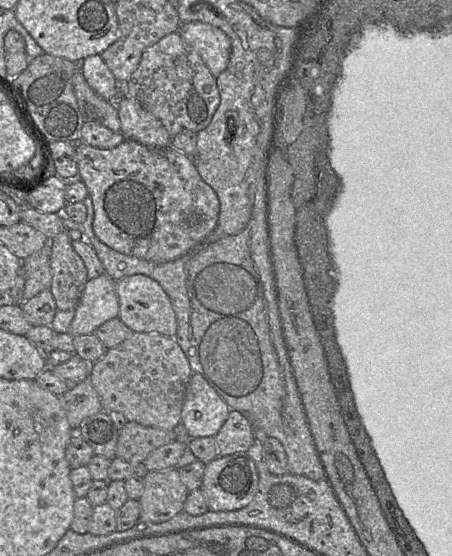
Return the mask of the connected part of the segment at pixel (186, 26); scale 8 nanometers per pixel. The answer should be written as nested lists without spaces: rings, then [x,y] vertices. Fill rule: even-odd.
[[[192,21],[181,24],[177,32],[199,54],[214,77],[226,69],[231,45],[223,31],[207,23]]]

